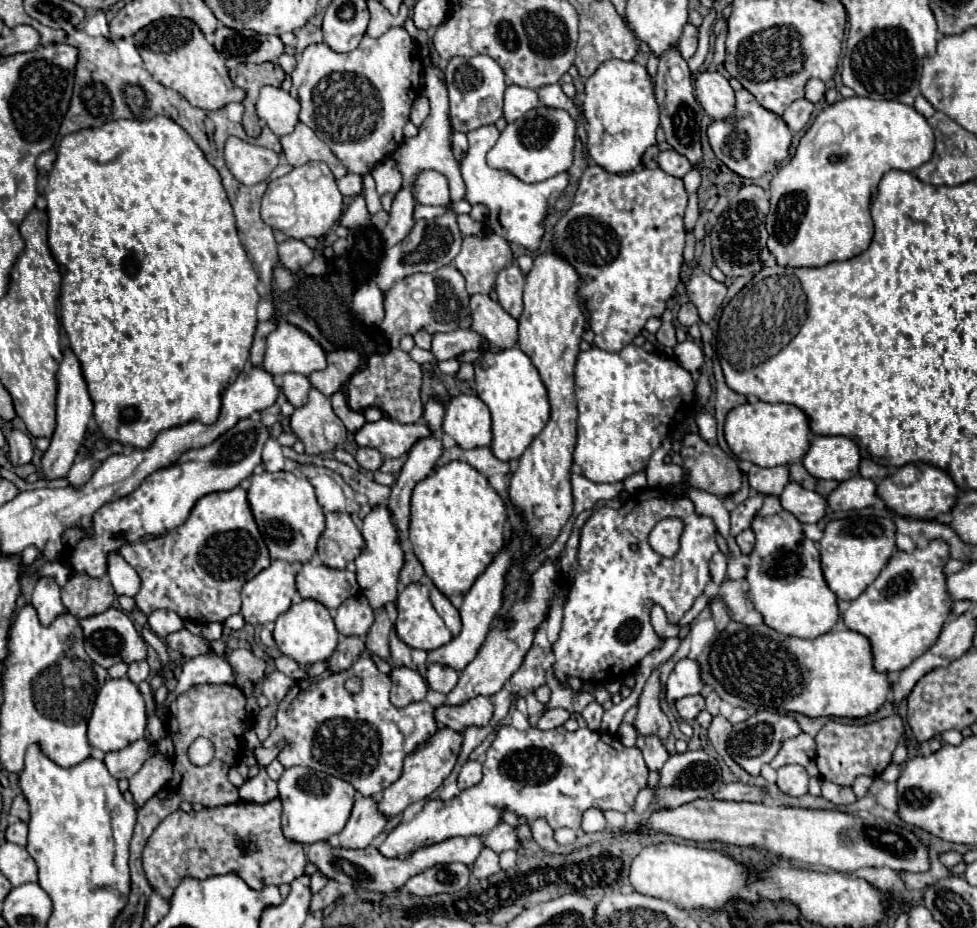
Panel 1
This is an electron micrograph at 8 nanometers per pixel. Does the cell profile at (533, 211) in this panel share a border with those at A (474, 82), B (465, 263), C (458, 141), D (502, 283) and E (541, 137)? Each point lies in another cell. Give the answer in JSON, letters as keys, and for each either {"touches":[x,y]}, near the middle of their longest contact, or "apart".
{"A":{"touches":[480,127]},"B":{"touches":[499,235]},"C":{"touches":[467,148]},"D":"apart","E":{"touches":[514,175]}}

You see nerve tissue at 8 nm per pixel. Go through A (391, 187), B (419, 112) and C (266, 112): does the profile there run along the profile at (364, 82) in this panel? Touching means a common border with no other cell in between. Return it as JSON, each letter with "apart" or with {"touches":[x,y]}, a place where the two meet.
{"A":{"touches":[379,162]},"B":{"touches":[412,106]},"C":{"touches":[299,104]}}

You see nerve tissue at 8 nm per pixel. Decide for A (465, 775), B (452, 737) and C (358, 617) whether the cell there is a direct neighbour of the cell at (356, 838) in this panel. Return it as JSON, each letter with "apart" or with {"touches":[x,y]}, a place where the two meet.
{"A":"apart","B":{"touches":[381,811]},"C":"apart"}

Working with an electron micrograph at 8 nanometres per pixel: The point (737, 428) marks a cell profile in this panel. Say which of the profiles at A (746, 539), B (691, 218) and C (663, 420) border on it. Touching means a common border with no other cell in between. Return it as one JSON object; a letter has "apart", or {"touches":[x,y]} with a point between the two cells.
{"A":"apart","B":"apart","C":"apart"}

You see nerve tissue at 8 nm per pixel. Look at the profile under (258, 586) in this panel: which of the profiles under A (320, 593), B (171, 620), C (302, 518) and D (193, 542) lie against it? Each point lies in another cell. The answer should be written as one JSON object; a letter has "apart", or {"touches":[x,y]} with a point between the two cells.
{"A":{"touches":[295,583]},"B":"apart","C":{"touches":[284,560]},"D":{"touches":[250,579]}}

